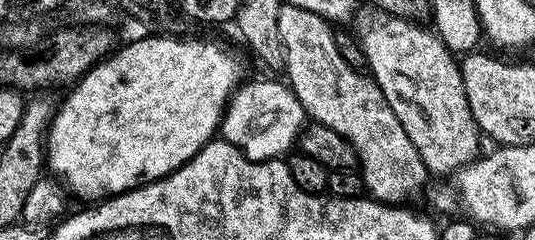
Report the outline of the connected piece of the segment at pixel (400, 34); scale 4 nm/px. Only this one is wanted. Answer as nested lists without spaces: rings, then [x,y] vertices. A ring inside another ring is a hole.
[[[378,17],[374,24],[362,35],[360,42],[367,57],[367,68],[378,88],[384,93],[392,113],[404,125],[408,141],[416,145],[424,161],[427,172],[438,175],[453,176],[460,167],[467,167],[479,158],[478,139],[480,132],[478,122],[470,113],[466,100],[466,90],[462,84],[462,68],[449,47],[438,38],[433,30],[425,31],[422,25],[409,19],[395,17]]]

